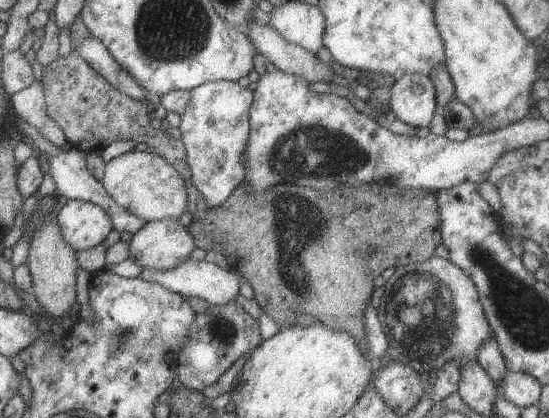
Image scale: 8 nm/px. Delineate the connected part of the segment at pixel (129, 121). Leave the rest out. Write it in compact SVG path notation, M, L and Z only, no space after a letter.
M74 52L57 57L43 68L41 87L46 114L61 128L72 148L88 154L92 151L99 152L118 140L132 140L135 144L142 142L148 146L148 151L165 158L186 182L190 182L183 144L148 124L147 102L132 100L112 88L107 80Z

